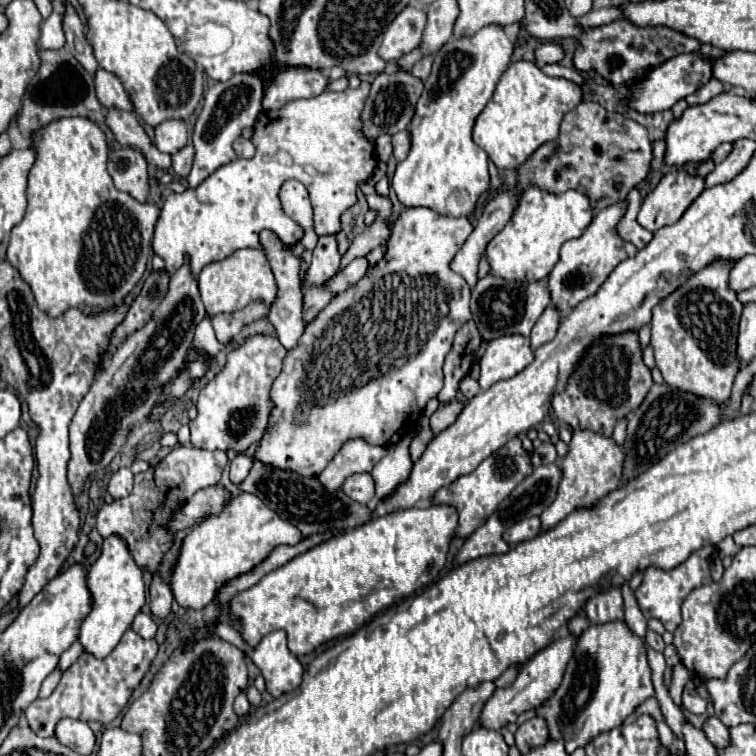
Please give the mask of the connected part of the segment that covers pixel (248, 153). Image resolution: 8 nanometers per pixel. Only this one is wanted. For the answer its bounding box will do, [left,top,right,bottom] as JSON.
[234,137,254,159]

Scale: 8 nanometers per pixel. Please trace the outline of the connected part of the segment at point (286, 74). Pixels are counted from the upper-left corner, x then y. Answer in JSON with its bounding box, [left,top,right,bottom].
[264,67,328,109]

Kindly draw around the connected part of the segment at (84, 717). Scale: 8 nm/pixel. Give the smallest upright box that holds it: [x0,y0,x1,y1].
[24,629,158,737]

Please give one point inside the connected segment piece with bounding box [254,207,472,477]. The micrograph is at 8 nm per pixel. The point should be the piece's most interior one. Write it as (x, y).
(365, 368)

